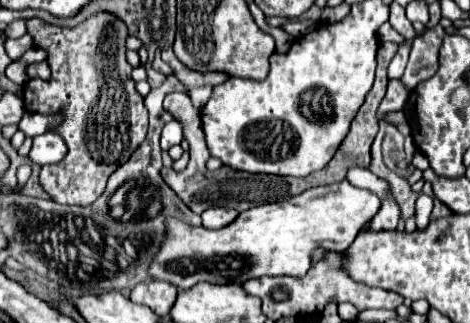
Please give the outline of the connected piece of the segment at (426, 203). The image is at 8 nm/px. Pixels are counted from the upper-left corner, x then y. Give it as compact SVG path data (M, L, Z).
M420 194L416 200L416 216L418 216L418 228L426 228L432 212L432 198L426 194Z

